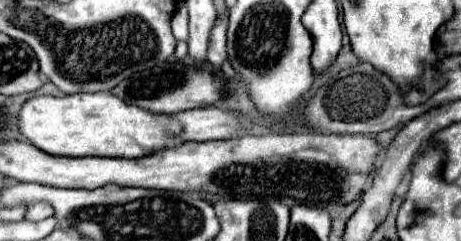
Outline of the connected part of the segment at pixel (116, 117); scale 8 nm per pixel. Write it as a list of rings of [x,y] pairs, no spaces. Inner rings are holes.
[[[76,93],[64,97],[30,97],[18,113],[20,137],[44,153],[62,157],[144,157],[160,147],[178,143],[168,139],[168,131],[178,133],[170,115],[154,115],[134,105],[126,105],[112,93]]]

